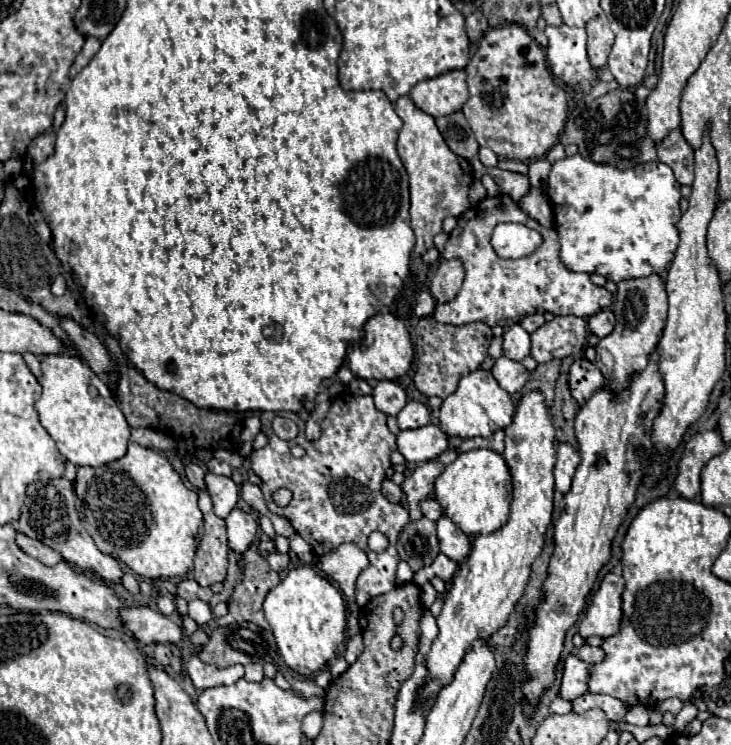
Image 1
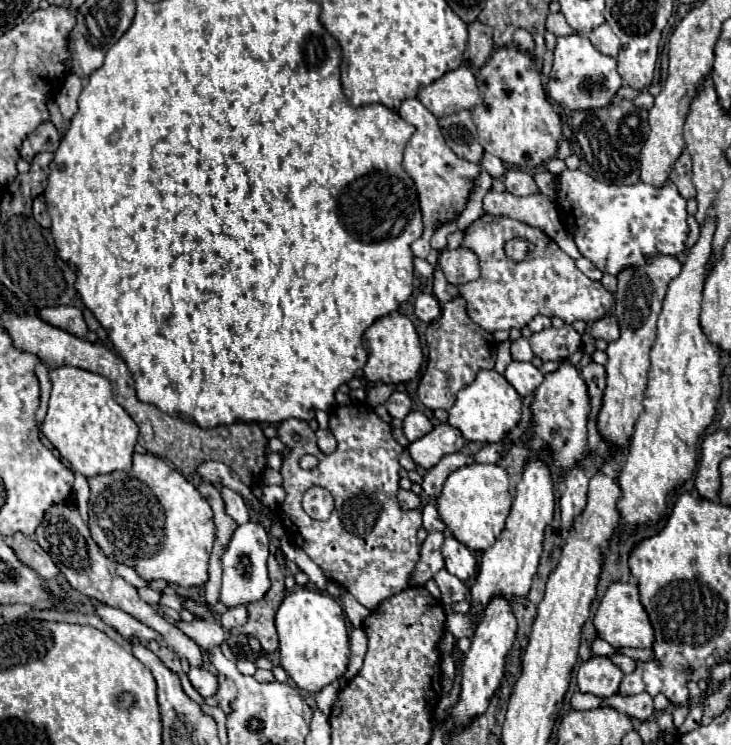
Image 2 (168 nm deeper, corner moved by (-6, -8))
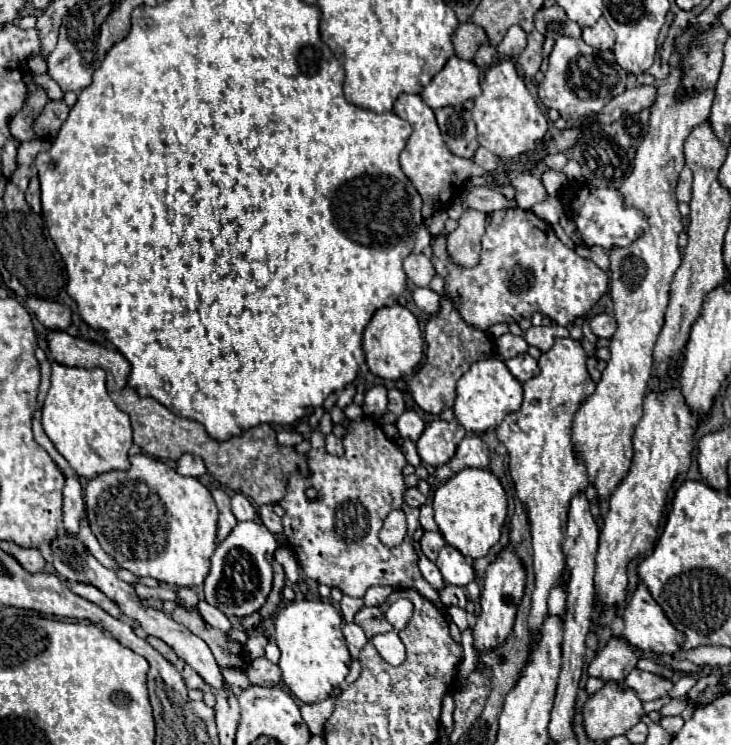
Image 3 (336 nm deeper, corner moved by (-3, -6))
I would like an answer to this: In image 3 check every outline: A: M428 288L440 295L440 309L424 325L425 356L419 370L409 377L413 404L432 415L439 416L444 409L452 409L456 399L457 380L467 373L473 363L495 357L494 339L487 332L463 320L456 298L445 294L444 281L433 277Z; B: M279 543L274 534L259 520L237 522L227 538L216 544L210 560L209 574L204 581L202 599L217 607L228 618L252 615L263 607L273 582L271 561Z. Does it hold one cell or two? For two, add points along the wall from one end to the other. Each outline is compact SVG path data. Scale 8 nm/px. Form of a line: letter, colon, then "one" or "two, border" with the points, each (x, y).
A: one
B: one

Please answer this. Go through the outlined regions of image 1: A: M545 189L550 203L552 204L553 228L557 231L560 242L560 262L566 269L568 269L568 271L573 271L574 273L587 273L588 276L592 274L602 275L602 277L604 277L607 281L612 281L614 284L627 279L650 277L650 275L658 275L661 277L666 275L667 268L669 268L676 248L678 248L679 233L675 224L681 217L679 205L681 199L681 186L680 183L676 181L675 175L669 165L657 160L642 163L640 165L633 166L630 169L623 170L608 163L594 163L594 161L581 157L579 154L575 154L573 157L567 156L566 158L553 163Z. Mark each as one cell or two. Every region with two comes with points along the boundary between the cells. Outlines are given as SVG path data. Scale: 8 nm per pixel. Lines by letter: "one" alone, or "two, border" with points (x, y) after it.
A: one

